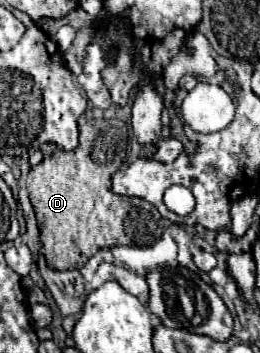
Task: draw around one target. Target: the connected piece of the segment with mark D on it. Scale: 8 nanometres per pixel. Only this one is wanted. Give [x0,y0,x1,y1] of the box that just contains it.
[27,118,131,270]

